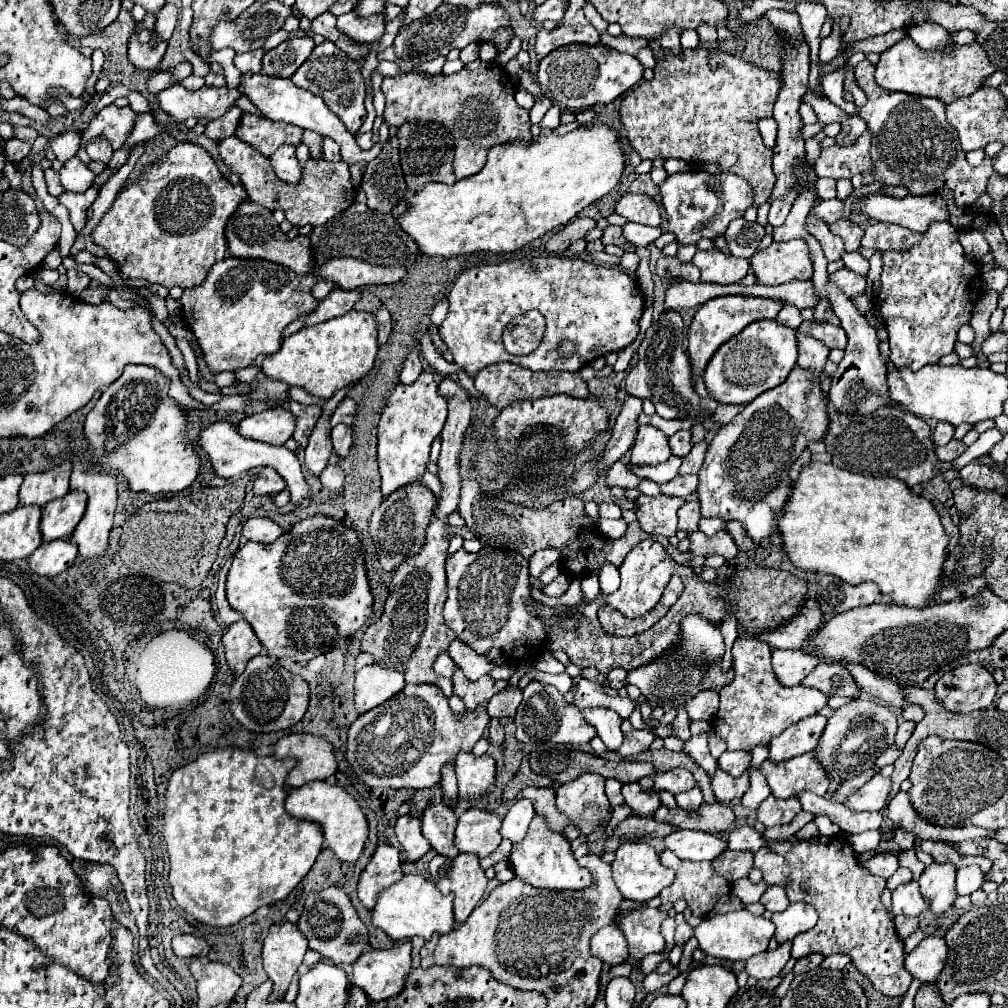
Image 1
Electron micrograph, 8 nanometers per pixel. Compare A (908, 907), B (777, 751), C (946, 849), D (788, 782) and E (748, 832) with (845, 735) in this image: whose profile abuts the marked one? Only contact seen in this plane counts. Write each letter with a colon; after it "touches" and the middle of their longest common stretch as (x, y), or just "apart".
A: apart
B: touches (821, 733)
C: apart
D: touches (822, 766)
E: apart

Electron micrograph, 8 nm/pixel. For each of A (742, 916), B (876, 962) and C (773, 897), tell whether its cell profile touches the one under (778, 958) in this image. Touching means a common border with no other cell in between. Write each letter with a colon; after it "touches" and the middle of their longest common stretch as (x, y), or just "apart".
A: touches (756, 954)
B: touches (791, 947)
C: apart

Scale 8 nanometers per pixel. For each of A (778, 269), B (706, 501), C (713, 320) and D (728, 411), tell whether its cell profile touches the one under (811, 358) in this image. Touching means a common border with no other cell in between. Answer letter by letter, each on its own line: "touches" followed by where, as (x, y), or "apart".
A: apart
B: touches (810, 370)
C: apart
D: apart

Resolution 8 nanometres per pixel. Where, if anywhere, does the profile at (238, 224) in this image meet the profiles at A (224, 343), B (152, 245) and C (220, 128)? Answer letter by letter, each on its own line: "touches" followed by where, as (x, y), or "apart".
A: touches (271, 261)
B: touches (227, 223)
C: apart

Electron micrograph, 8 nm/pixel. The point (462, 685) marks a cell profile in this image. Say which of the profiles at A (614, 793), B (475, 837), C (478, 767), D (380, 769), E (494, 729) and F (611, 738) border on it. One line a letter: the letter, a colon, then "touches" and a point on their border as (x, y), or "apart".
A: apart
B: apart
C: apart
D: touches (477, 707)
E: apart
F: apart

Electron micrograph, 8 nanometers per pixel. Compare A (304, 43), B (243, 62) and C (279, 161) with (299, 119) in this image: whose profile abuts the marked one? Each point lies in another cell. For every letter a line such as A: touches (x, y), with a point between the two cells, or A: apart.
A: touches (275, 76)
B: touches (252, 73)
C: apart

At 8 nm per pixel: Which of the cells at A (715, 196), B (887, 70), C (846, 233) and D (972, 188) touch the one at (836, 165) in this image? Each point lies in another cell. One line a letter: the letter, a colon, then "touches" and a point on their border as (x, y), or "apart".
A: apart
B: apart
C: apart
D: touches (869, 153)

